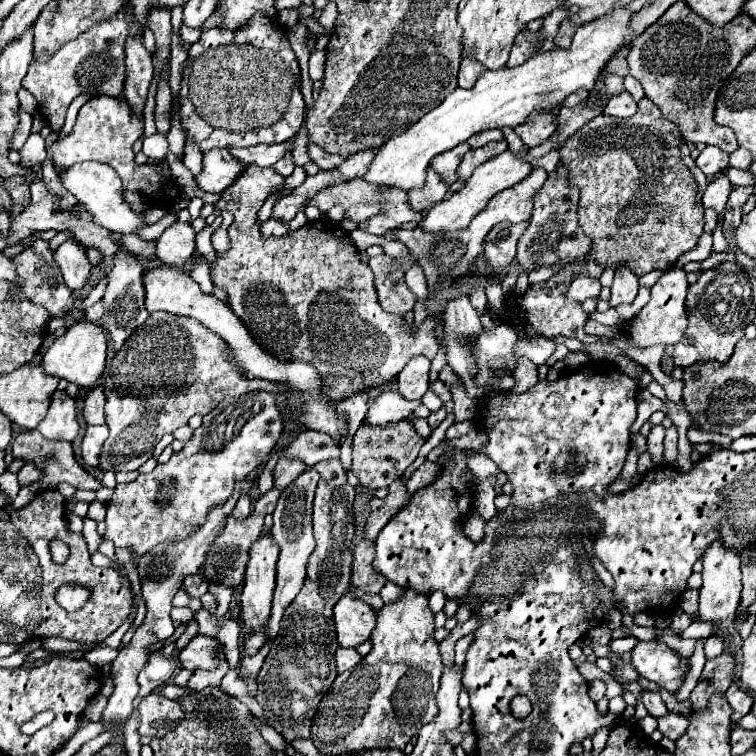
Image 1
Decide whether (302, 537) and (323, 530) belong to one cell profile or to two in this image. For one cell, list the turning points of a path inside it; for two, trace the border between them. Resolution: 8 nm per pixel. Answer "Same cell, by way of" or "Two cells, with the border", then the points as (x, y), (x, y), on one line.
Two cells, with the border (283, 615), (288, 605), (294, 601), (304, 586), (307, 564), (310, 555), (315, 549), (312, 515), (315, 490), (320, 480), (320, 474), (314, 466)

